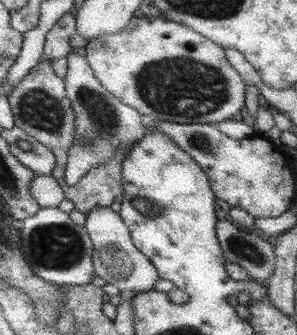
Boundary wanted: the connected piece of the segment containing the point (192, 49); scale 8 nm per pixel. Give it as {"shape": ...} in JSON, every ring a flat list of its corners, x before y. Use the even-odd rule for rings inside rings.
{"shape":[[134,17,131,18,129,25,121,30,117,34,99,34,99,36,93,38,91,42,88,42,85,46,85,55,88,58,88,64,91,65,92,71,95,73,95,77,100,81,113,95,118,96,125,104,129,107,136,108,137,111,141,112,147,120,159,121,159,122,171,122,180,124,214,124,217,125,219,122,233,119,235,113,239,113,245,105,245,83,239,76,239,73,229,64,229,60,225,58,225,50,213,42,213,40,207,39,200,32,193,30,189,26,182,23,174,22,173,20,160,17]]}

